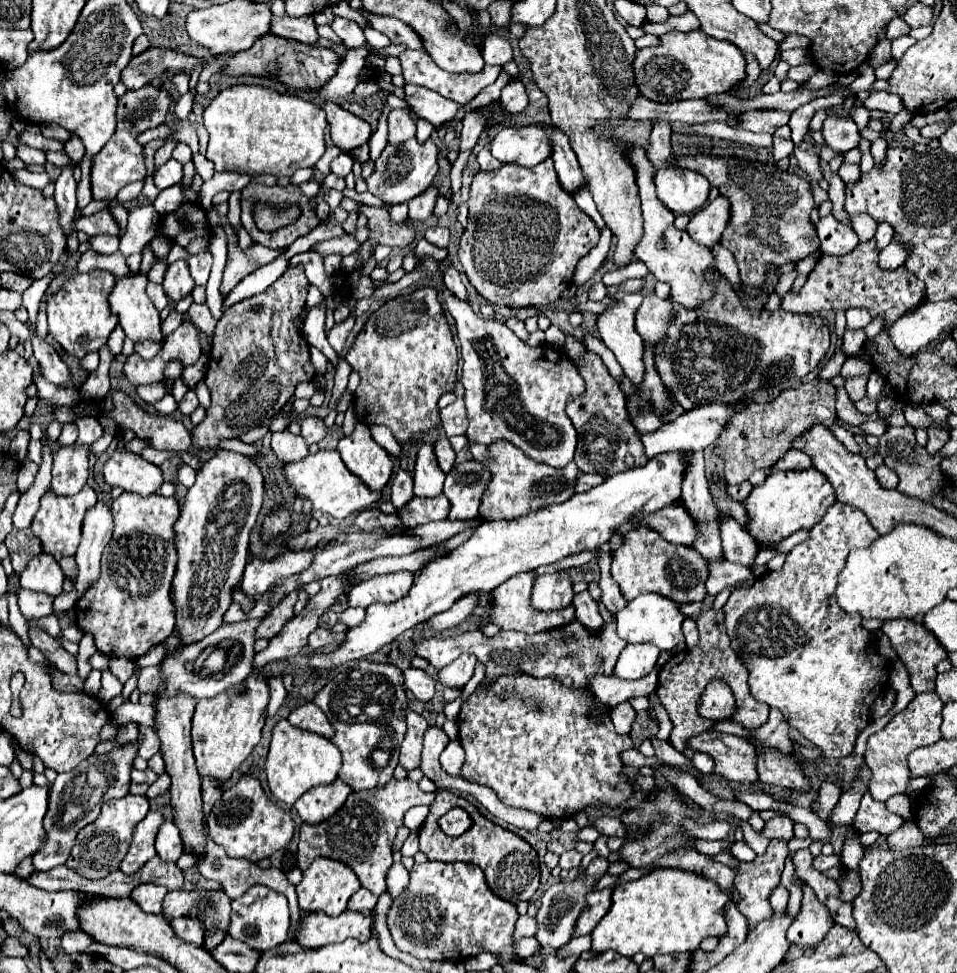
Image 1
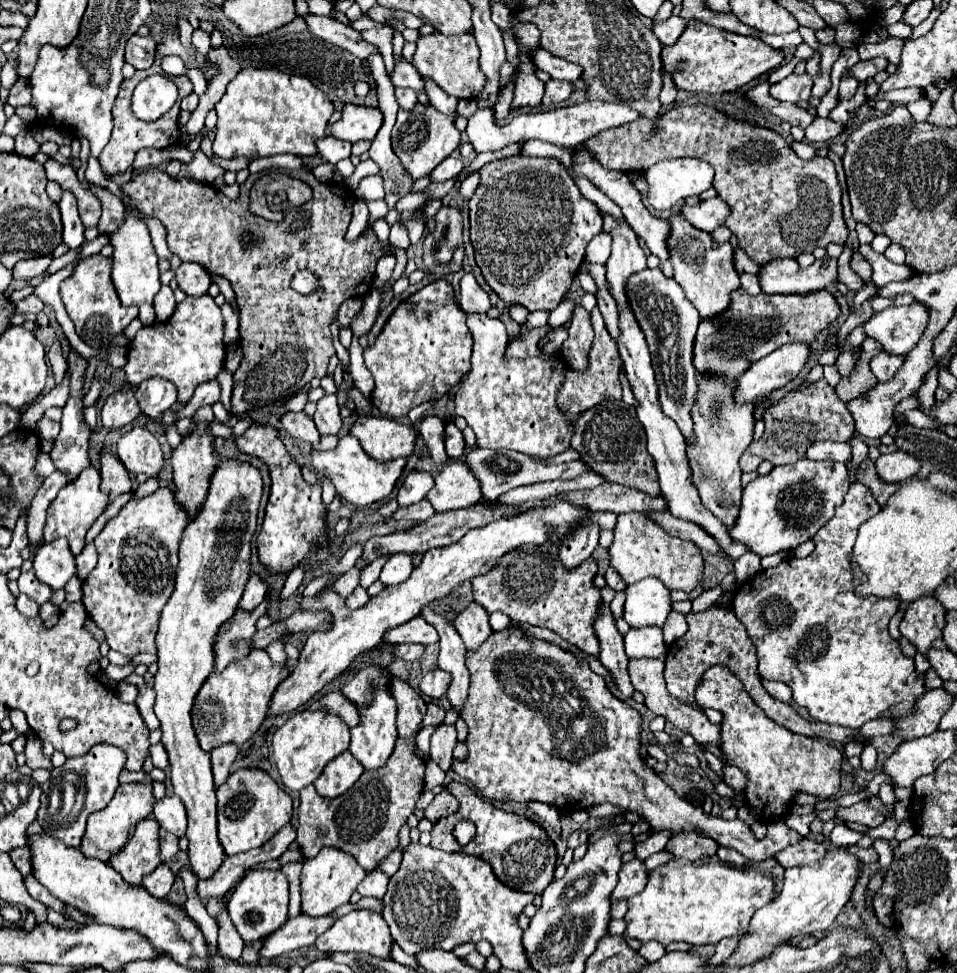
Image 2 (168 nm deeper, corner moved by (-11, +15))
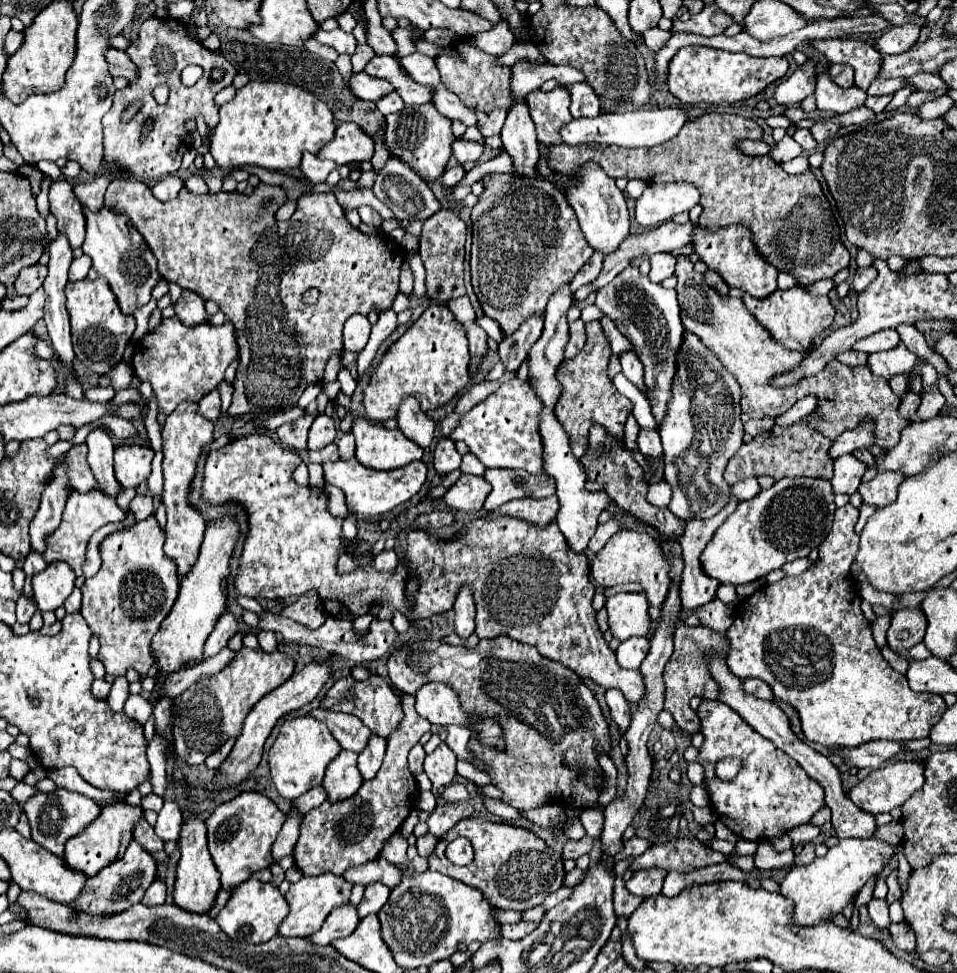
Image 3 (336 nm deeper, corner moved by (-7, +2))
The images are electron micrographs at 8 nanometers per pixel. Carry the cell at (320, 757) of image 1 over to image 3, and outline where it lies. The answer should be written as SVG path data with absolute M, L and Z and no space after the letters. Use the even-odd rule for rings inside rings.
M310 715L304 717L294 717L294 719L286 719L278 739L274 741L270 753L268 753L268 761L270 761L270 775L272 775L272 783L276 785L278 793L288 799L294 801L296 797L300 797L302 793L306 793L312 787L318 787L322 783L324 777L324 769L326 765L342 751L340 743L332 737L330 729L312 719Z

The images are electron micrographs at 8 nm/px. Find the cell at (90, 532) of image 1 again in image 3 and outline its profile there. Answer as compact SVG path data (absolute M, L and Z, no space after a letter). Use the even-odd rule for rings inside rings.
M94 429L88 439L88 465L94 473L94 479L98 483L98 489L106 497L118 497L122 493L122 485L114 477L114 467L112 467L112 455L114 455L114 443L108 437L106 431Z

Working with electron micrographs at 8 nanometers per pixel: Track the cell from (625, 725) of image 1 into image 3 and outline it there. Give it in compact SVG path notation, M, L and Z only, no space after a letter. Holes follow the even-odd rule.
M608 689L606 691L606 703L608 703L612 719L618 723L620 731L626 733L626 729L630 725L630 703L628 703L628 699L618 689Z

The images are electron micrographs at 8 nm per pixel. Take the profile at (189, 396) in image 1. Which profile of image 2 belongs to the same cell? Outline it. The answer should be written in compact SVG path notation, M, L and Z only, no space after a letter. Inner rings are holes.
M216 380L204 382L204 384L200 384L200 386L196 388L192 400L190 400L182 410L176 412L176 420L184 418L184 416L190 418L200 406L212 406L212 404L218 402L218 400L220 400L220 384L218 384Z

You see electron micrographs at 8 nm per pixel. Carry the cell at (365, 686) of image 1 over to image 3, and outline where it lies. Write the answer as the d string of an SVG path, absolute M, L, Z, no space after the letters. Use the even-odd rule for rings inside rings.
M372 735L366 749L358 755L358 771L362 773L364 779L372 779L378 773L384 753L386 753L386 739Z

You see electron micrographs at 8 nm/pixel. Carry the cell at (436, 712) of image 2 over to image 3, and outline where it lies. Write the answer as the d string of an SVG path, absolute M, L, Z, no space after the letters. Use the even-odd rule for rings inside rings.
M412 697L402 699L402 707L404 721L400 723L398 733L392 733L392 737L388 737L382 773L378 773L370 781L364 781L358 793L340 803L324 801L326 793L322 791L322 787L314 787L292 801L290 809L296 809L300 815L304 815L300 823L300 837L294 847L296 867L304 875L316 875L324 871L344 875L352 867L374 861L382 853L386 841L400 829L400 825L416 805L420 791L414 775L408 769L406 757L408 751L420 741L420 737L430 731L430 723L416 713Z

